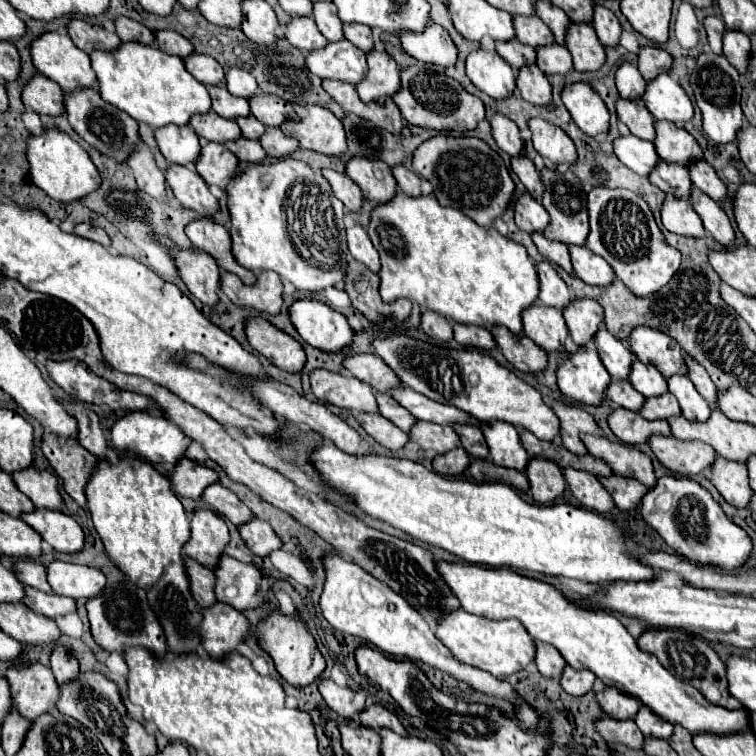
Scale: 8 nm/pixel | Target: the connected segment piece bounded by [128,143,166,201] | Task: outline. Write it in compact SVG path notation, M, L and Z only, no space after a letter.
M140 143L140 149L134 151L134 155L128 159L128 165L134 171L138 189L154 199L164 201L166 199L166 179L164 173L156 167L154 155L146 143Z

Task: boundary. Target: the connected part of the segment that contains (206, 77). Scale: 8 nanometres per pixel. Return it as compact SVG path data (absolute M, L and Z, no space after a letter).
M192 53L190 57L184 59L186 63L186 69L204 85L222 85L224 81L224 75L226 71L222 69L222 65L208 57L208 55L198 55L198 53Z

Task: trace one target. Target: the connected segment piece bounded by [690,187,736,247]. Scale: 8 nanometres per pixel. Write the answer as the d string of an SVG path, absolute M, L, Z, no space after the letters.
M696 187L692 189L690 201L692 201L692 207L696 209L696 213L700 215L700 219L702 219L708 233L724 247L734 245L736 233L734 233L734 229L730 225L730 219L722 211L722 207L716 201L712 201L706 193L696 189Z

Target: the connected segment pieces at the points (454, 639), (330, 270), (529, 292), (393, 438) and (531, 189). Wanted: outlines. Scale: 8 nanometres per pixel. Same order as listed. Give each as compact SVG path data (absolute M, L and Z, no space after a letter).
M458 609L444 617L436 627L436 637L452 651L452 655L472 667L488 671L496 677L506 677L526 669L534 661L534 639L516 623L516 619L492 621L478 615L468 615L464 609Z
M282 157L272 165L252 165L228 187L232 253L250 271L276 271L298 291L314 295L346 277L344 205L332 195L320 171Z
M396 193L386 205L376 205L372 211L368 235L380 253L380 295L384 303L396 299L410 299L420 305L422 311L434 311L454 323L476 325L492 329L496 325L508 327L514 335L522 333L522 313L538 299L538 273L528 261L528 253L522 245L508 237L502 237L494 227L480 227L470 217L454 207L442 207L434 195L408 197Z
M360 413L358 423L364 427L364 431L374 437L380 445L384 445L390 451L400 451L408 441L408 433L400 431L392 421L384 419L382 415L370 415L370 413Z
M514 157L512 159L512 171L518 175L518 179L526 185L528 193L540 201L542 193L544 193L544 183L540 179L540 173L536 171L534 163L528 157Z

